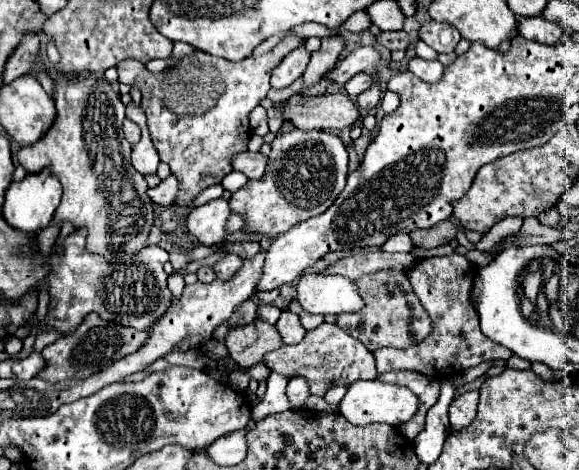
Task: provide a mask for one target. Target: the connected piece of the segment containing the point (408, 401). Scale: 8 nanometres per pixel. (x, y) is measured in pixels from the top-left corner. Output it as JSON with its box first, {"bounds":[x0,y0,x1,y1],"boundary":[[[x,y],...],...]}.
{"bounds":[339,381,417,427],"boundary":[[[355,381],[349,385],[345,397],[339,403],[339,413],[353,425],[371,425],[371,423],[387,423],[399,427],[407,423],[417,411],[417,397],[401,385],[373,381]]]}

